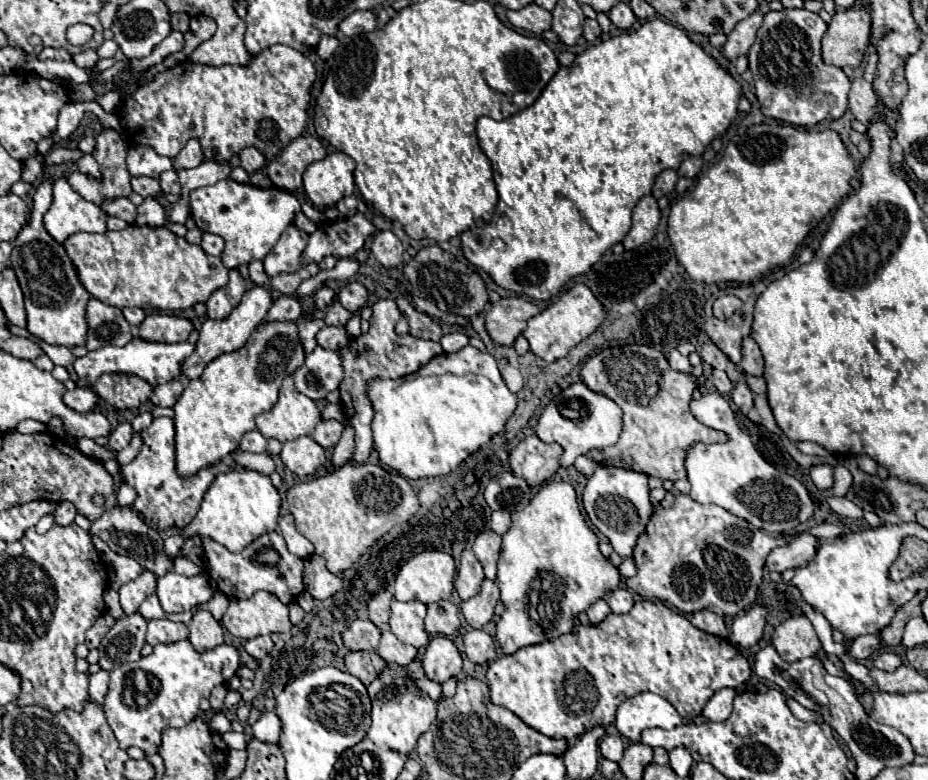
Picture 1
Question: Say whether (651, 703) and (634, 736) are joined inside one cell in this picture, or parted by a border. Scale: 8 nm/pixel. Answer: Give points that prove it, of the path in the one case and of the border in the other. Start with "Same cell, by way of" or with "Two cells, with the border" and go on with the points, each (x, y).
Same cell, by way of (641, 719)

